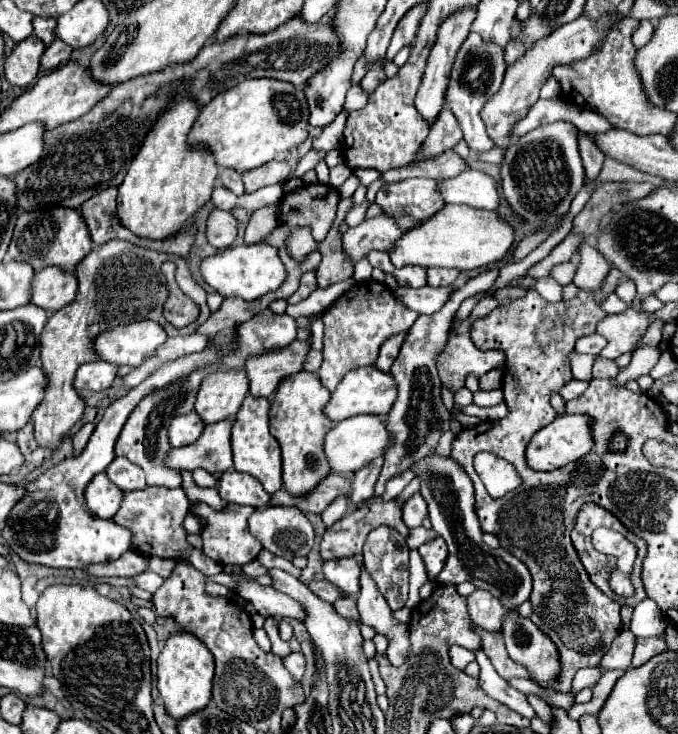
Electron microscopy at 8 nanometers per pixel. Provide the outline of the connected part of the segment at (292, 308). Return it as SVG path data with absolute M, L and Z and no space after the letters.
M350 278L325 289L317 288L306 300L294 305L289 304L286 308L286 313L295 319L300 316L308 317L315 313L321 313L355 285L355 280Z

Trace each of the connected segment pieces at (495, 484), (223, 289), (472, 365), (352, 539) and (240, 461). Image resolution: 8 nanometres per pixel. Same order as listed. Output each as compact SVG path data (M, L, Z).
M480 452L474 458L474 468L492 498L502 498L522 484L516 468L490 452Z
M256 244L256 246L230 246L210 258L204 258L202 262L202 278L224 298L226 296L238 296L244 300L256 300L268 292L278 290L288 272L280 260L278 248L270 244Z
M490 297L485 298L473 308L472 314L468 316L466 322L456 322L456 324L452 324L450 334L448 334L448 342L446 342L442 354L440 354L438 360L436 360L436 368L438 368L438 374L440 374L442 386L448 388L448 390L452 390L452 394L456 394L456 392L464 386L464 382L466 382L466 378L468 378L470 374L482 376L482 374L486 374L486 372L490 372L490 370L500 368L500 366L506 364L506 354L504 354L504 352L500 352L500 350L486 350L486 352L484 352L484 350L478 350L478 348L472 344L472 340L470 340L472 320L476 320L476 318L480 318L480 316L486 316L488 312L497 306L498 302L493 297L491 300Z
M378 498L378 500L370 502L368 506L346 514L340 522L336 522L332 528L328 528L326 534L324 534L324 538L322 538L322 544L320 544L322 560L358 556L358 554L362 552L362 546L364 546L364 542L366 542L366 536L368 536L374 528L378 528L378 526L396 528L404 538L408 538L410 530L408 530L406 524L402 522L402 504L398 504L398 498L394 498L394 500L390 500L390 502L384 502L382 498Z
M246 396L240 412L236 414L236 422L232 428L232 450L234 450L234 468L236 472L246 472L258 478L268 494L274 494L282 488L282 458L280 446L276 438L270 434L270 402L266 398Z

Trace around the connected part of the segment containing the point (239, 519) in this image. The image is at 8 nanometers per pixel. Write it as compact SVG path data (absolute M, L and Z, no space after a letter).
M191 502L190 513L204 516L208 520L208 528L202 530L202 542L204 542L202 552L222 566L226 566L226 564L242 566L242 564L252 562L258 556L258 552L262 550L262 544L248 532L248 518L254 510L255 508L252 506L241 505L240 509L224 509L224 512L216 512L216 510L208 508L206 504Z

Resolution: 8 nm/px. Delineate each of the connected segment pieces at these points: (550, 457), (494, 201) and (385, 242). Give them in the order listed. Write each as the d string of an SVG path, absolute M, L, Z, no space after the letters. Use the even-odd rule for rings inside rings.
M564 414L556 416L554 422L544 426L540 432L536 432L528 444L526 450L526 462L534 470L556 470L564 464L576 462L582 456L586 456L594 446L594 436L592 436L592 420L584 414Z
M464 170L456 178L440 182L444 202L448 204L466 204L472 208L498 210L500 192L494 178L480 170Z
M376 216L370 220L364 220L362 224L350 228L342 236L342 252L344 256L356 264L360 258L368 256L372 250L380 250L390 254L400 240L402 232L396 228L396 222L390 216Z

